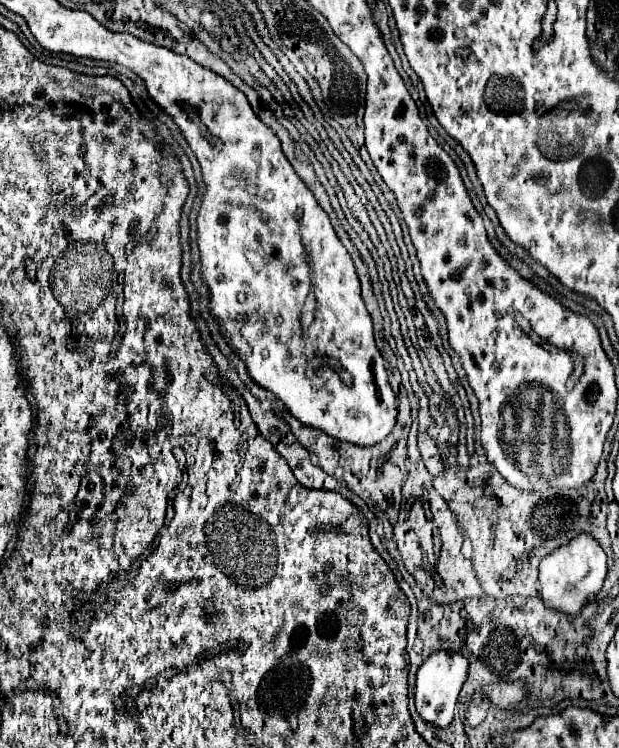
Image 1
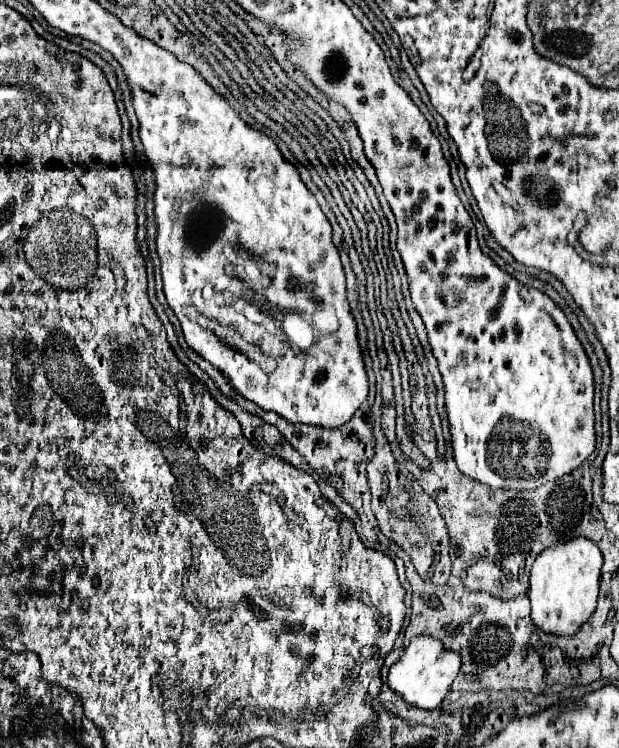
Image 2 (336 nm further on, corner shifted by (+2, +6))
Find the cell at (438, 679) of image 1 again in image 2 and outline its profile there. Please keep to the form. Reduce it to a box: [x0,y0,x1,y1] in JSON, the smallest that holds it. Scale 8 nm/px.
[388,635,460,709]

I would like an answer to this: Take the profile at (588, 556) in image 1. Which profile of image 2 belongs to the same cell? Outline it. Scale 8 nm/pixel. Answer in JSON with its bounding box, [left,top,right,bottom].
[528,537,602,635]

